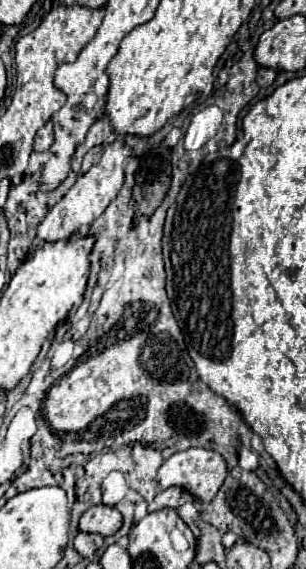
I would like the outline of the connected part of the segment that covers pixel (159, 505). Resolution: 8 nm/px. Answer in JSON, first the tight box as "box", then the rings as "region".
{"box":[149,487,195,511],"region":[[[169,487],[165,491],[159,493],[159,497],[153,499],[153,503],[149,503],[149,511],[159,511],[165,507],[179,507],[179,501],[195,501],[195,497],[191,493],[187,493],[183,487]]]}

